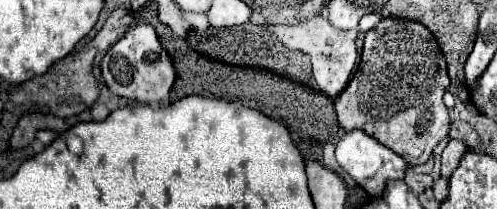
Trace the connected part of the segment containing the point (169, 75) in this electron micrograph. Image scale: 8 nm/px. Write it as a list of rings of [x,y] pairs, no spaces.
[[[142,22],[130,28],[124,38],[120,38],[114,46],[108,48],[108,52],[100,62],[100,68],[102,68],[102,78],[106,86],[114,94],[128,100],[138,100],[142,104],[150,104],[150,106],[162,104],[168,98],[168,92],[176,78],[176,72],[170,66],[170,58],[166,50],[160,46],[156,30],[150,24],[142,24]]]

